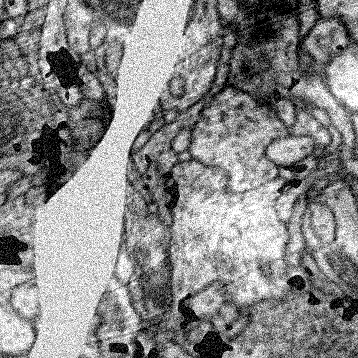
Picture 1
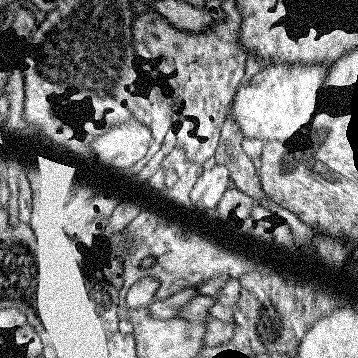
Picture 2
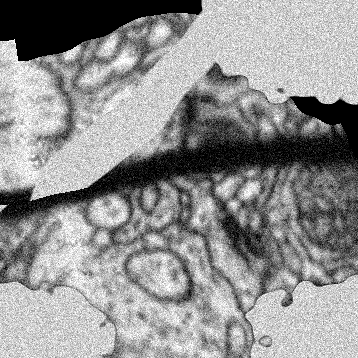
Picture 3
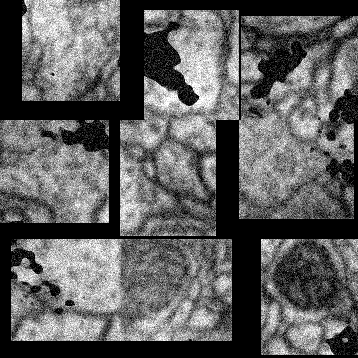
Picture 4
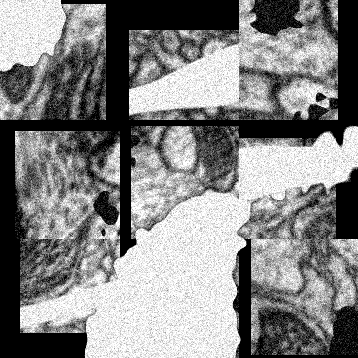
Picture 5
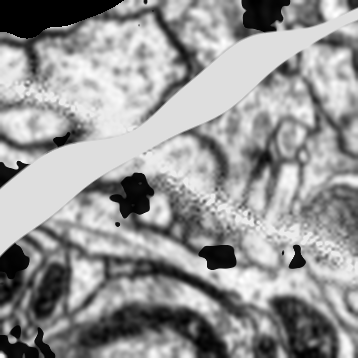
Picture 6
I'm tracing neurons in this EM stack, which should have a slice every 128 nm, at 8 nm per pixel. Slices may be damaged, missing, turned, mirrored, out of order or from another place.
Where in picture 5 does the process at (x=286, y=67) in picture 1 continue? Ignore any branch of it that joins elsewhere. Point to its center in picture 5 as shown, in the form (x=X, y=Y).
(x=54, y=200)

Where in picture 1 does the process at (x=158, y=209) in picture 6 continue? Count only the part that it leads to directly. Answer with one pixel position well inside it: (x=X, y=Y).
(x=288, y=151)

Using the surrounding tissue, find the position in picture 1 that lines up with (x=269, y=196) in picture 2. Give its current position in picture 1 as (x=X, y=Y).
(x=333, y=168)

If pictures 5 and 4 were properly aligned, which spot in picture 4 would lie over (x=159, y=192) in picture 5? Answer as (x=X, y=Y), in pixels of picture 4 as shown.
(x=289, y=148)

